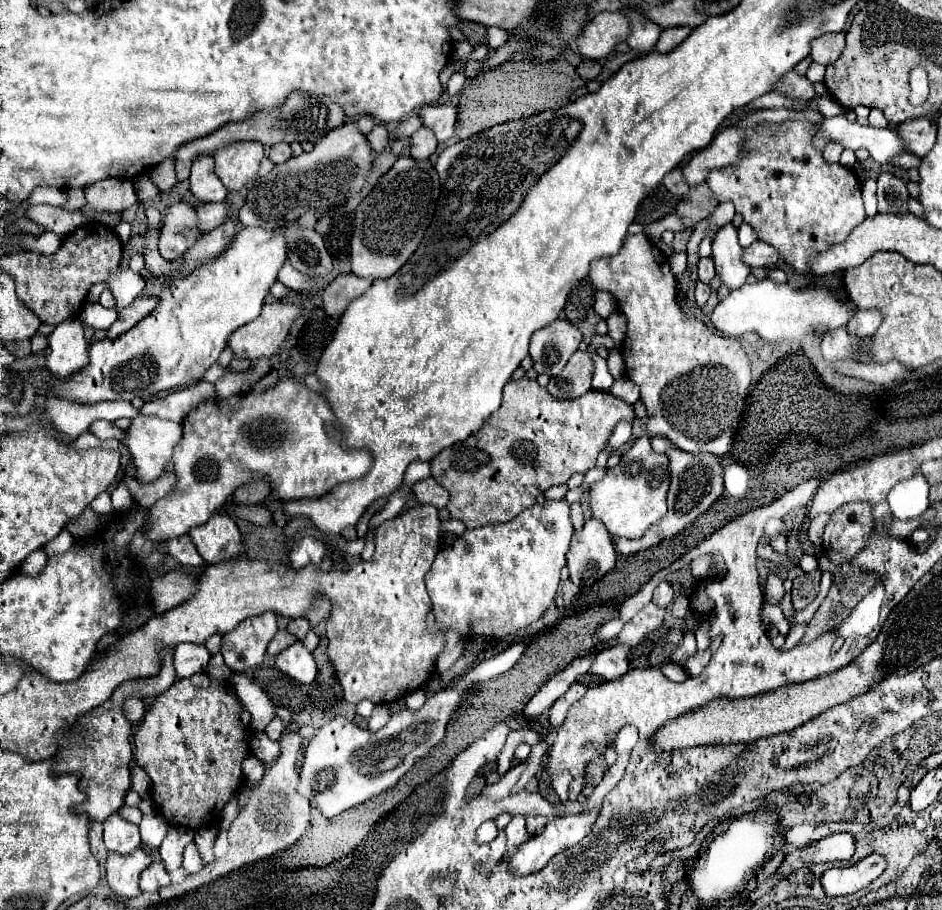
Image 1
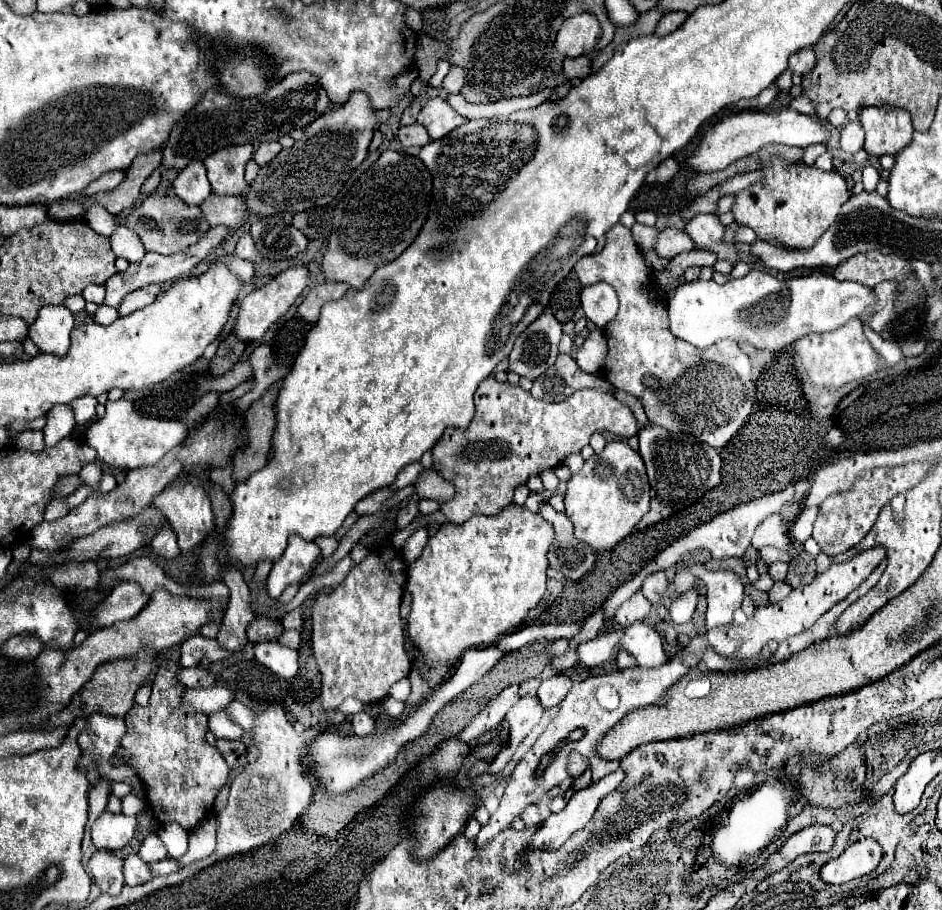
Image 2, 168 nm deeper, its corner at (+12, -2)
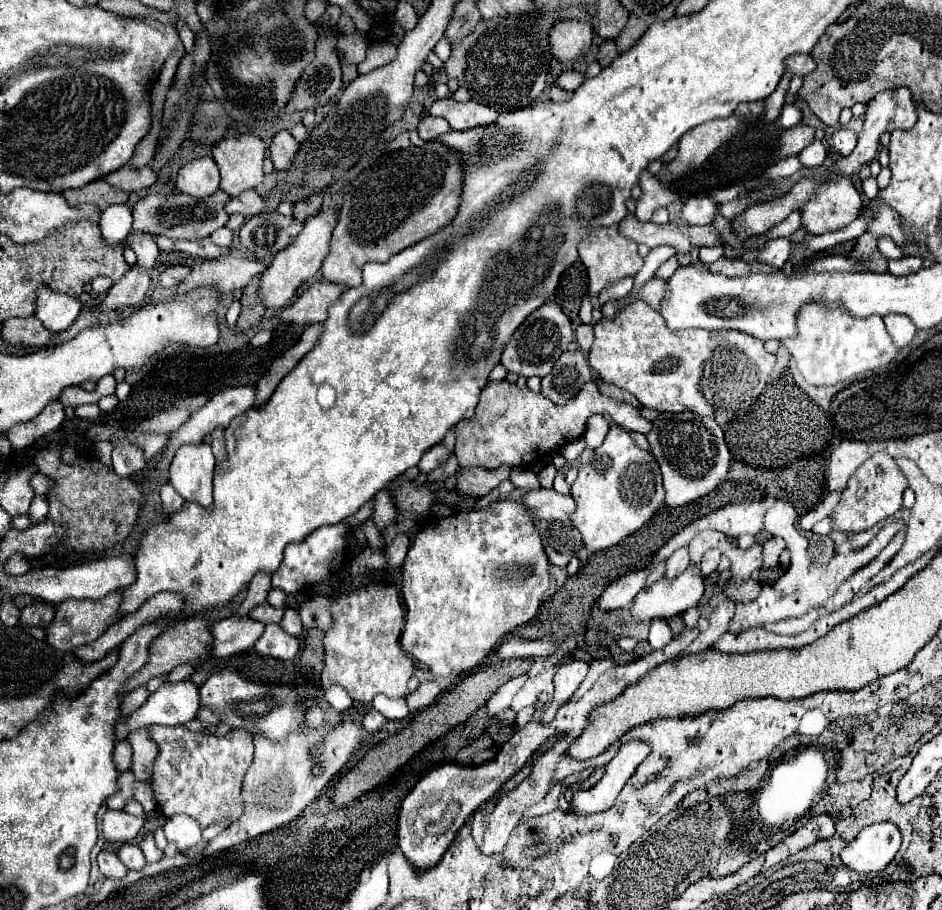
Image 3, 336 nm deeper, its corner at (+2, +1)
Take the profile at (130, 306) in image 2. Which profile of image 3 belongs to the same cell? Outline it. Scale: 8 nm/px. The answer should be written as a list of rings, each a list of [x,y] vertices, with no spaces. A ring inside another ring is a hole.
[[[167,266],[161,274],[159,274],[159,286],[161,288],[177,288],[181,284],[181,280],[189,274],[187,266]]]

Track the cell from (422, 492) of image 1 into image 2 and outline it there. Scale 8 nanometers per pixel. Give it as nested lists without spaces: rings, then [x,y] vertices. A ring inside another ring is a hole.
[[[427,469],[419,475],[419,479],[415,483],[415,491],[419,497],[435,499],[437,503],[445,503],[455,495],[455,487],[451,485],[451,481],[443,479],[433,469]]]

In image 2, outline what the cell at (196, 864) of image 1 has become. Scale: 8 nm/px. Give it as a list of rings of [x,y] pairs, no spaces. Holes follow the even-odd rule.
[[[167,823],[163,825],[157,835],[161,837],[161,841],[165,843],[169,857],[177,859],[187,851],[187,831],[183,831],[177,823]]]

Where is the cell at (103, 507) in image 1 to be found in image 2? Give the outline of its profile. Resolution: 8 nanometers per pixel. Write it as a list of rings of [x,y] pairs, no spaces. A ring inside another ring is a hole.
[[[63,497],[53,498],[44,512],[44,520],[54,521],[67,515],[70,510],[63,503]]]

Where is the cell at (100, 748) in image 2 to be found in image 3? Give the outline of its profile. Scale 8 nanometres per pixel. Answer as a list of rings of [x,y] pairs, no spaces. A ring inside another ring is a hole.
[[[189,680],[173,682],[157,688],[149,696],[149,700],[139,710],[125,716],[123,722],[127,724],[130,732],[151,724],[179,726],[195,720],[199,708],[199,686]]]

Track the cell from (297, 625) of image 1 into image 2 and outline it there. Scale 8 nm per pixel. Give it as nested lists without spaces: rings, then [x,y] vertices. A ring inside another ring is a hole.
[[[299,609],[287,611],[287,613],[283,615],[281,623],[283,623],[283,627],[285,627],[285,629],[301,629],[301,625],[303,625],[303,617],[301,617],[301,611],[299,611]]]

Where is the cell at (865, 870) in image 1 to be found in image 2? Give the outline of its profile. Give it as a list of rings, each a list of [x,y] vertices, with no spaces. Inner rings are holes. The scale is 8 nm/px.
[[[859,839],[853,845],[849,845],[839,857],[823,865],[821,879],[829,885],[849,883],[851,879],[863,877],[877,869],[881,857],[881,845],[875,839]]]

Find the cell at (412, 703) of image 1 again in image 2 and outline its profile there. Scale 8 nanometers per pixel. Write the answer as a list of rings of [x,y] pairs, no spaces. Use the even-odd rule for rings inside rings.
[[[387,697],[381,705],[379,705],[379,713],[385,715],[385,717],[391,717],[391,719],[397,719],[401,713],[403,713],[405,705],[393,697]]]

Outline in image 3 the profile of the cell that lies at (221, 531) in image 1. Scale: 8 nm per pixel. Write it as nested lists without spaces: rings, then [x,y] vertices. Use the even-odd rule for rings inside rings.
[[[203,442],[201,446],[183,446],[181,450],[177,450],[171,462],[171,484],[187,502],[195,502],[201,508],[209,510],[213,506],[213,470],[215,458],[207,442]]]

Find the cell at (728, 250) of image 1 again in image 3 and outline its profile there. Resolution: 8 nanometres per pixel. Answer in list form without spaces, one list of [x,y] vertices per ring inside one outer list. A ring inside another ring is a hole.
[[[689,198],[683,208],[683,220],[687,224],[711,224],[717,214],[717,204],[711,198]]]

